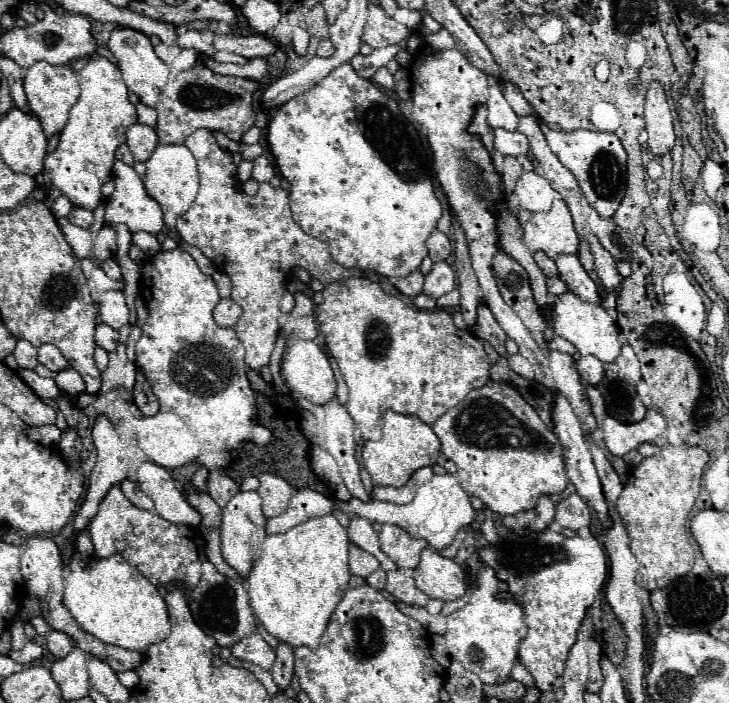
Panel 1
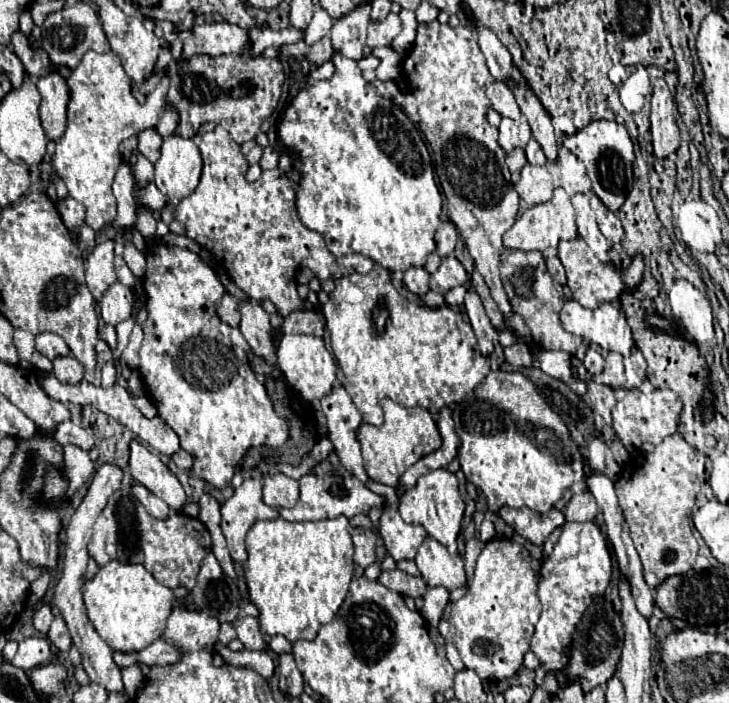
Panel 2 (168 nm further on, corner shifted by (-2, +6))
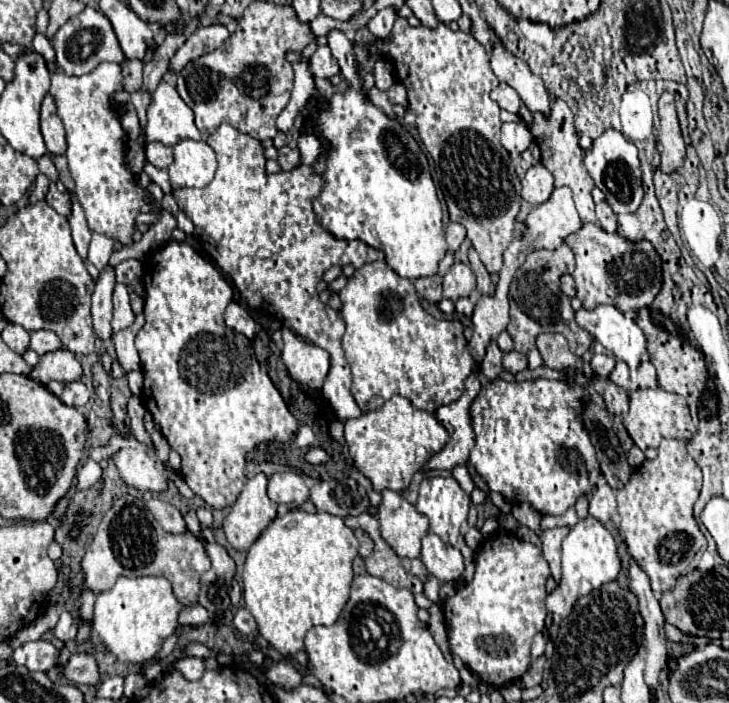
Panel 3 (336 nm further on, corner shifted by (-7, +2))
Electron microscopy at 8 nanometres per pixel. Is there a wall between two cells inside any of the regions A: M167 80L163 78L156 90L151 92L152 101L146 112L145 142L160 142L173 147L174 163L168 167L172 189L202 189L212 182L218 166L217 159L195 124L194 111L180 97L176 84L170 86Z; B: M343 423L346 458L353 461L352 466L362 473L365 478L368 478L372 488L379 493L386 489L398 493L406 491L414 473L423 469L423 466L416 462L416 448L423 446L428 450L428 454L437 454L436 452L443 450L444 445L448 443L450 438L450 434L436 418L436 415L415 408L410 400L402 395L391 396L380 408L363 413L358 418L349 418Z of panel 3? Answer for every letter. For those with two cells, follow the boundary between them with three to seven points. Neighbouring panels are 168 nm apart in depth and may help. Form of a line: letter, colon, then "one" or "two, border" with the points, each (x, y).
A: two, border (202, 139), (184, 138), (173, 147)
B: one

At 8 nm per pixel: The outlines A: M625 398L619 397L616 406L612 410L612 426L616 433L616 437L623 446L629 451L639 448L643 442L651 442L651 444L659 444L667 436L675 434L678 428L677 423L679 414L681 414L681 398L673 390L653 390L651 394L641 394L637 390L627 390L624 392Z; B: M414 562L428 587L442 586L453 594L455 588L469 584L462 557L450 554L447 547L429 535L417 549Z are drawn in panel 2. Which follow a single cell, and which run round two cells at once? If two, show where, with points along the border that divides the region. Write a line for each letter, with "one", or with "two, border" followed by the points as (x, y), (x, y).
A: one
B: one

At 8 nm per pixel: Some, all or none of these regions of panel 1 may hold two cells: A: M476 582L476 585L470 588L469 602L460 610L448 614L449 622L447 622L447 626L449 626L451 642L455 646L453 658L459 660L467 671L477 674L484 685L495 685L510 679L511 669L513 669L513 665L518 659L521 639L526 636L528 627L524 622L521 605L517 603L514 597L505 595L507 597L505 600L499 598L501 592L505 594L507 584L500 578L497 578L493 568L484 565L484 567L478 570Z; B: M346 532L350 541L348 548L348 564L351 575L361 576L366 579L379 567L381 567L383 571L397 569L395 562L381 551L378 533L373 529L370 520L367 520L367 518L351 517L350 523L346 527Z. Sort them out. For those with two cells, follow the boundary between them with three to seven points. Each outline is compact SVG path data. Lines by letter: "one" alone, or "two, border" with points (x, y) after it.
A: one
B: two, border (350, 543), (352, 542), (368, 551), (379, 562), (380, 566)

